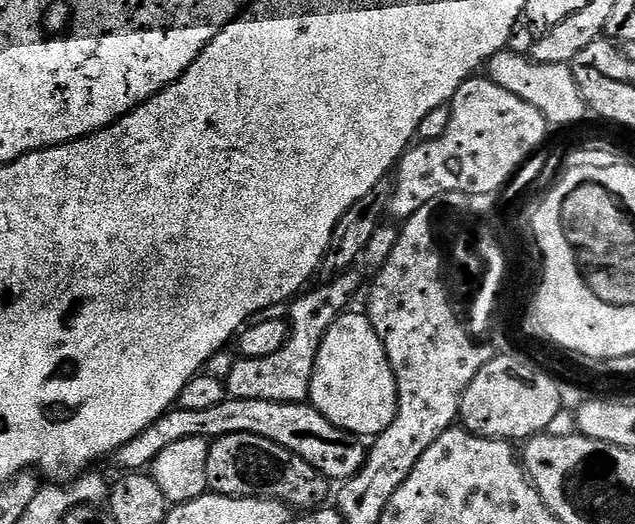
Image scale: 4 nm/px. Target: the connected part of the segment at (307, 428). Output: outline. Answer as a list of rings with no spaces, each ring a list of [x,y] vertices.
[[[227,398],[224,402],[220,402],[220,406],[212,406],[212,410],[178,408],[165,412],[160,419],[152,422],[152,426],[148,426],[140,434],[136,434],[136,438],[132,438],[132,442],[120,446],[114,453],[112,460],[113,463],[116,462],[120,467],[126,468],[122,470],[146,470],[156,458],[156,454],[160,454],[160,450],[165,450],[167,446],[172,446],[172,442],[181,442],[184,438],[204,438],[213,442],[228,434],[256,434],[256,438],[268,438],[268,442],[276,442],[280,446],[292,450],[292,454],[304,458],[304,462],[316,466],[316,470],[320,470],[320,474],[324,474],[327,480],[331,482],[345,482],[352,479],[365,466],[368,455],[367,445],[359,437],[336,427],[332,422],[328,422],[328,418],[324,418],[324,414],[317,412],[313,404],[309,402],[281,404],[280,402],[268,402],[256,398],[248,398],[247,400],[244,398]]]

